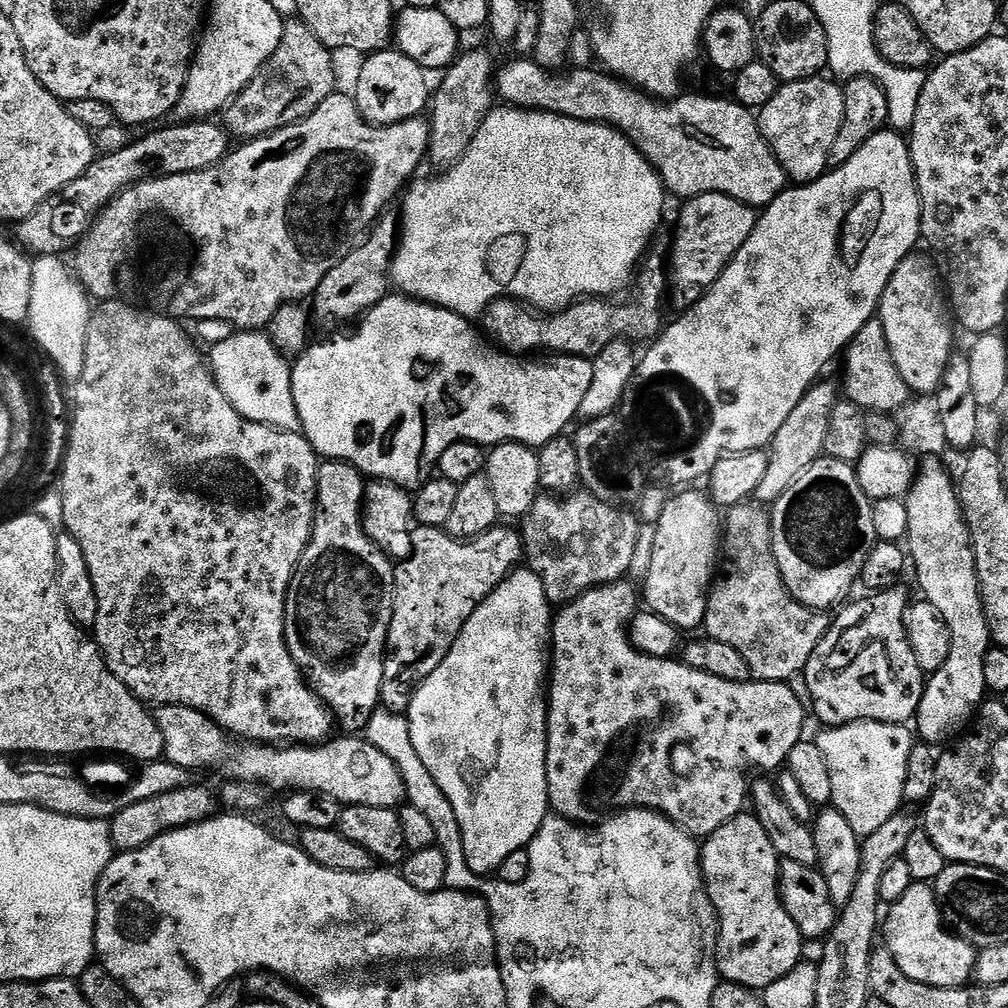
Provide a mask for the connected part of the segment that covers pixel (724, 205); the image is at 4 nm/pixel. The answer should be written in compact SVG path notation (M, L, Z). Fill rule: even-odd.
M717 192L693 196L685 204L688 205L681 210L680 221L676 224L672 256L670 252L666 264L670 304L676 310L693 308L712 289L738 250L742 250L746 238L750 238L758 219L757 209Z

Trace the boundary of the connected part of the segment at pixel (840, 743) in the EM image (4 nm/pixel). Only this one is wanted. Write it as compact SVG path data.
M859 720L837 728L825 727L823 731L815 741L830 770L834 790L831 807L837 808L856 832L867 834L878 830L904 804L906 762L910 762L913 729L903 724Z

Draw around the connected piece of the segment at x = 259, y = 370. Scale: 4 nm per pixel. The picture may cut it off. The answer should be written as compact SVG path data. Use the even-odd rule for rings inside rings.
M236 330L232 336L211 345L210 367L218 390L226 394L226 402L230 402L230 406L234 406L242 418L283 432L301 431L298 410L294 406L292 364L263 331Z

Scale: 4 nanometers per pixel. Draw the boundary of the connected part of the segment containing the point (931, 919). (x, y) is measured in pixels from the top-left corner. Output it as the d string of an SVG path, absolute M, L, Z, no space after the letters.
M914 882L910 890L906 890L906 894L902 894L902 898L898 898L887 909L882 920L882 944L890 950L890 954L894 954L894 962L898 962L898 970L902 970L906 978L914 978L914 982L919 984L935 988L963 988L973 979L977 949L957 936L955 931L946 927L946 921L940 911L940 903L936 901L936 893L931 883Z

